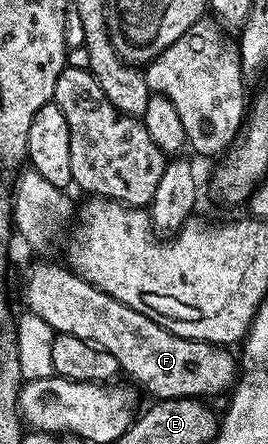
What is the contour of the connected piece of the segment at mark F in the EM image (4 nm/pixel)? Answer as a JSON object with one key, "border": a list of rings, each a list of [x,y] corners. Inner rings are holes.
{"border":[[[34,263],[26,271],[26,280],[22,283],[22,295],[26,298],[25,310],[36,317],[44,317],[52,330],[60,335],[80,337],[85,343],[93,343],[95,347],[112,353],[116,357],[121,374],[131,375],[133,382],[139,388],[143,387],[148,394],[154,395],[155,400],[160,399],[192,399],[195,397],[210,397],[229,392],[235,386],[240,370],[239,360],[233,350],[222,345],[201,343],[198,339],[185,339],[144,317],[144,313],[136,313],[128,305],[116,301],[99,287],[93,287],[84,281],[73,269],[56,263]]]}

